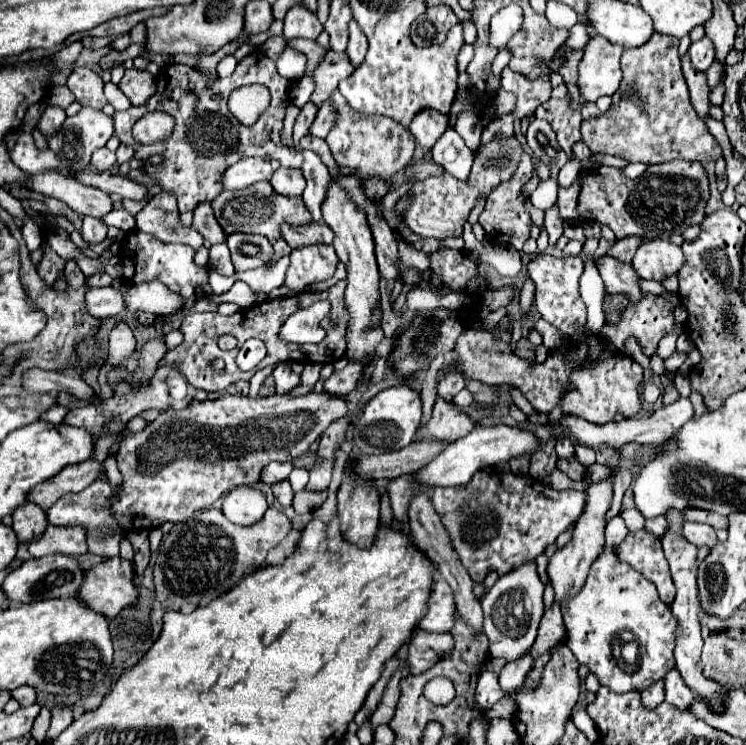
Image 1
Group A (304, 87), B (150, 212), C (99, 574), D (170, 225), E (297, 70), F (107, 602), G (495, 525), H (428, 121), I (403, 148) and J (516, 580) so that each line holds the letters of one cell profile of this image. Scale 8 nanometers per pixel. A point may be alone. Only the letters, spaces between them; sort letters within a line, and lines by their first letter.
A
B D
C F
E
G
H
I
J

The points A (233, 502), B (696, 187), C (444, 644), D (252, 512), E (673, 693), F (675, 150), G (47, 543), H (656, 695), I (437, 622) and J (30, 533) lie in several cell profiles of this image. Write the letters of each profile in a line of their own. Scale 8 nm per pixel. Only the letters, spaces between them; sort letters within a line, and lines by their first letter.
A D
B
C
E
F
G
H
I
J

